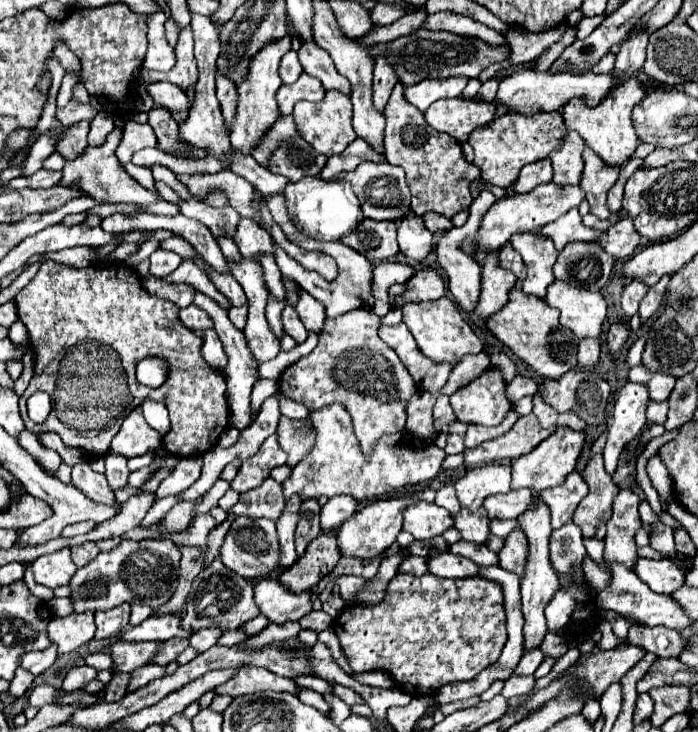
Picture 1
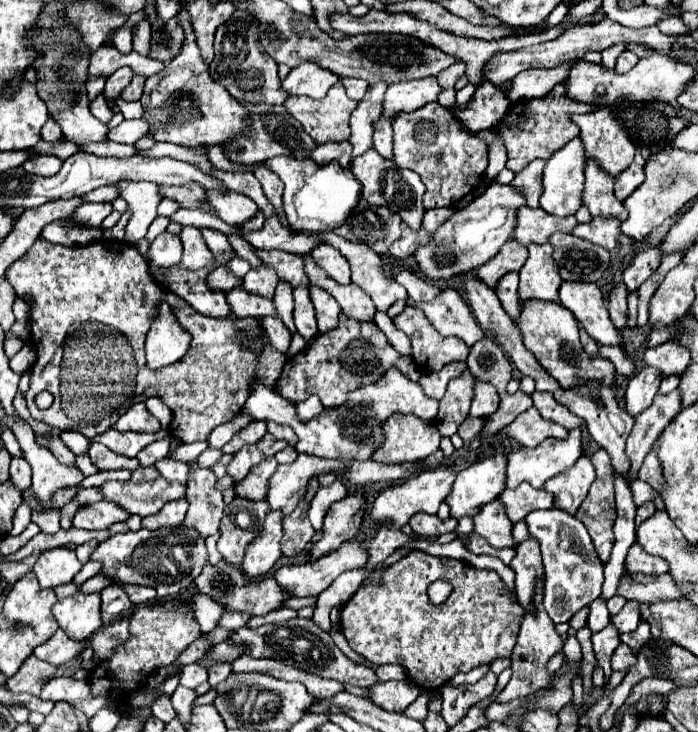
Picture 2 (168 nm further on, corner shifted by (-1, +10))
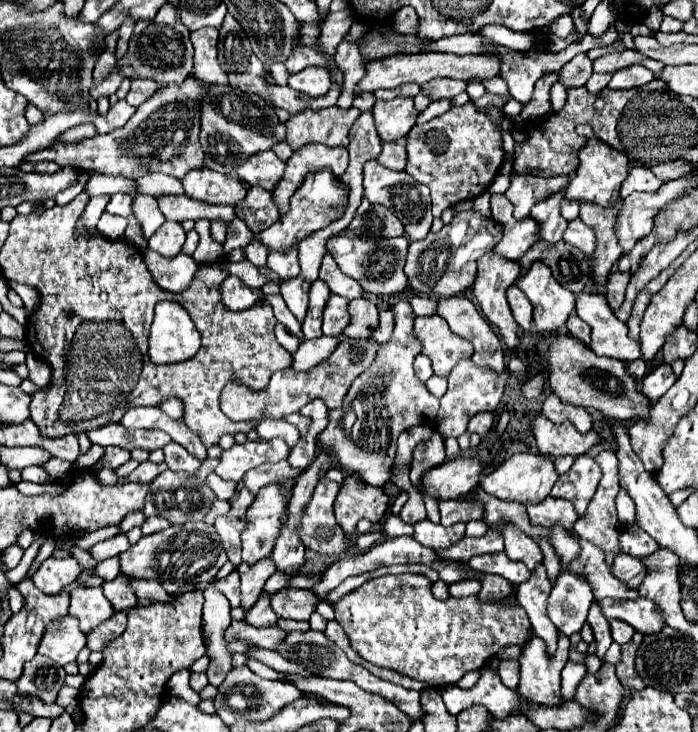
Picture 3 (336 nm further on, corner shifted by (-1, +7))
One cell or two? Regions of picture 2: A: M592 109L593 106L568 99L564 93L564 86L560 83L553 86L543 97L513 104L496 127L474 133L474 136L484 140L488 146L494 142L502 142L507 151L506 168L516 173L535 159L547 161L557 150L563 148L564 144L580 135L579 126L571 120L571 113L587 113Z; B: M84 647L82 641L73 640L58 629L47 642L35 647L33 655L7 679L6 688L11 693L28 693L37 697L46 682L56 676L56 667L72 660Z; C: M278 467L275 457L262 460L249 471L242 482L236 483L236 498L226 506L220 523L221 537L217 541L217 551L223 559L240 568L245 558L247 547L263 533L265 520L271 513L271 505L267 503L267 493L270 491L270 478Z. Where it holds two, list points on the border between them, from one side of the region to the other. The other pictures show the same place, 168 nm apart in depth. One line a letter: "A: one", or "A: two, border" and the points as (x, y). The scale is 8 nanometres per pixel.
A: one
B: two, border (33, 655), (51, 663), (55, 667)
C: two, border (237, 497), (254, 501), (265, 501)

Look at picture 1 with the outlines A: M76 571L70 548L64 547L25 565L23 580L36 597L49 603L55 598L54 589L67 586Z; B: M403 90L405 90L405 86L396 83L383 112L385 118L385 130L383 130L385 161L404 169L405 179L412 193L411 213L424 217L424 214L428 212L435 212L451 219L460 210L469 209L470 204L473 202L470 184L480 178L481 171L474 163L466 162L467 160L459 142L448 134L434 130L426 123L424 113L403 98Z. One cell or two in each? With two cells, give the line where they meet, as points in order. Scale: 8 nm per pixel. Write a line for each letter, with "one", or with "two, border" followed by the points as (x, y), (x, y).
A: two, border (31, 565), (33, 579), (53, 590)
B: one

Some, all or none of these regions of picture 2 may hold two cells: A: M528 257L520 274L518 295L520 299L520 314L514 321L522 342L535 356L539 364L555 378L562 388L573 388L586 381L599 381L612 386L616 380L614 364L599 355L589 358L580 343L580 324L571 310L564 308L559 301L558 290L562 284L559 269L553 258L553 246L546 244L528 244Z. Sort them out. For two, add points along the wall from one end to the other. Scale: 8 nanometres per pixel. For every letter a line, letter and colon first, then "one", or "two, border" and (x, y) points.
A: two, border (520, 301), (536, 298), (559, 303)

